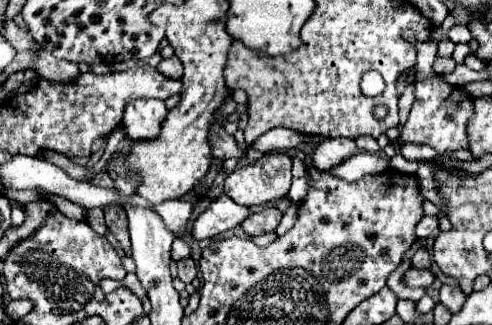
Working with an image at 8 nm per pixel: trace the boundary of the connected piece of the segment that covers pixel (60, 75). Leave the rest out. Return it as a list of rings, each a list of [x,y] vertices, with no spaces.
[[[48,51],[38,53],[38,61],[34,69],[40,73],[40,77],[48,81],[56,81],[56,83],[70,83],[80,77],[80,69],[76,63],[52,57]]]

